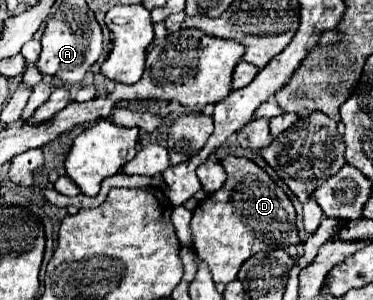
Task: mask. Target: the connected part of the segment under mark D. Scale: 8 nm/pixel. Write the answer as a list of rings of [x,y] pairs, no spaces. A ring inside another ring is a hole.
[[[227,156],[223,162],[227,182],[221,190],[209,194],[193,210],[191,234],[197,256],[209,266],[213,282],[229,284],[235,280],[241,264],[257,252],[277,250],[299,244],[297,214],[283,192],[267,172],[263,172],[253,160]]]

